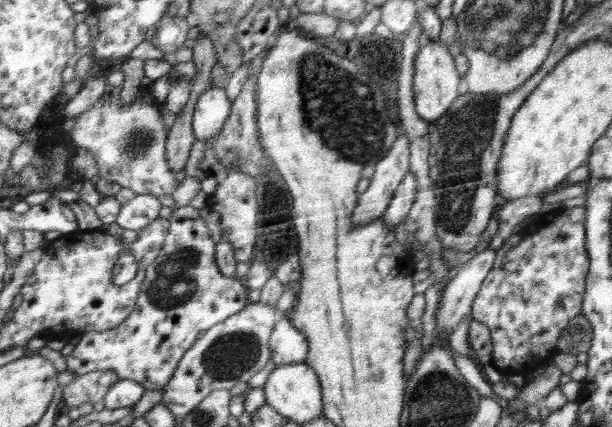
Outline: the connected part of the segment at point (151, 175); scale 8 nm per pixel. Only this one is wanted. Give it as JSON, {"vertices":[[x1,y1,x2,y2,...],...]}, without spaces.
{"vertices":[[138,93,137,99,126,106,121,105,119,95,107,95,101,98,92,108,78,117,71,135,75,145,93,152,100,165,100,180,119,183,121,187,134,195,149,194,156,198,161,195,172,195,178,186,178,181,175,180,176,173,169,168,168,159,165,159,165,139,167,139,165,121,159,117,157,105,143,101]]}

